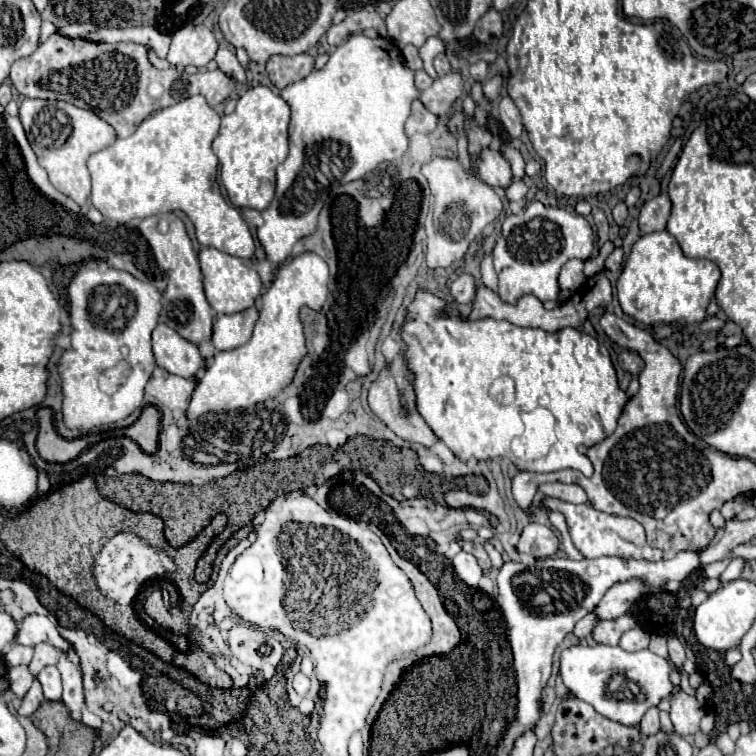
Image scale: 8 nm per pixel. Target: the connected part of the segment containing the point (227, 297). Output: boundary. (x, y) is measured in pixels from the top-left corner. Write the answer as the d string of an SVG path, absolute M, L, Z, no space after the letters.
M202 248L200 250L200 266L204 274L204 292L210 306L218 314L236 314L256 304L256 298L262 292L262 280L256 272L256 266L248 258L236 258L216 248Z

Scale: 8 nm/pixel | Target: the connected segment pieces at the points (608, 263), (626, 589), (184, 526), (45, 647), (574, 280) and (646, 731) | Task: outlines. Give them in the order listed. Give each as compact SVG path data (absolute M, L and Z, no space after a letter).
M617 247L613 250L612 254L608 256L608 260L605 261L605 270L619 271L622 267L624 251L622 247Z
M632 578L632 582L620 582L620 586L612 586L612 590L608 590L608 594L604 594L600 604L594 608L596 618L602 622L602 620L614 620L626 613L631 615L630 606L646 590L648 590L648 586L640 586L640 582L636 582L636 578Z
M312 446L306 448L302 454L288 458L288 460L266 460L262 464L256 464L252 468L246 470L236 470L236 474L230 474L226 478L214 480L206 486L194 488L192 484L172 484L172 482L152 482L144 476L118 476L112 480L112 476L96 476L98 482L98 490L104 498L108 498L110 502L124 506L132 512L150 512L156 516L164 516L164 532L166 532L166 540L170 546L180 548L184 544L188 544L190 540L194 540L208 524L210 520L224 512L228 516L228 528L216 536L212 540L212 544L208 546L208 550L202 554L202 558L198 560L198 568L196 568L196 582L208 582L210 574L212 574L212 562L216 558L216 552L220 550L220 546L232 538L234 532L238 532L242 526L250 524L252 518L262 512L264 508L268 508L268 504L276 498L282 496L284 492L292 492L292 490L302 490L304 486L319 486L335 475L333 466L330 467L330 458L337 458L337 474L344 472L347 466L341 465L340 451L341 447L333 450L330 446Z
M46 642L36 644L34 646L34 658L30 662L30 672L36 676L44 666L56 664L56 658L58 658L58 650L52 644L46 644Z
M572 258L562 266L562 272L560 272L560 286L562 288L566 288L566 290L578 288L584 280L586 280L586 276L582 272L582 262L580 260Z
M652 708L646 712L646 716L642 718L640 722L640 732L644 736L652 736L652 734L658 734L660 730L660 722L658 722L658 708Z

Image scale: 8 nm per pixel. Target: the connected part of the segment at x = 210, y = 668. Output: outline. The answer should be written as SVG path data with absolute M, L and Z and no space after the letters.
M198 646L191 651L191 664L184 664L184 668L213 688L229 689L233 686L232 678L218 668L214 660Z

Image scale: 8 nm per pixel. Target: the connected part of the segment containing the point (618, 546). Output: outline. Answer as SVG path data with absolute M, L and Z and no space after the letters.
M548 498L544 504L550 510L560 510L566 516L570 538L572 538L574 546L578 548L578 552L584 558L598 558L598 556L648 558L648 560L660 560L662 558L662 552L658 548L648 546L644 528L632 518L620 518L620 516L604 514L604 512L598 512L596 508L592 508L590 504L578 504L576 506L576 504L568 504L568 502L556 500L556 498Z

